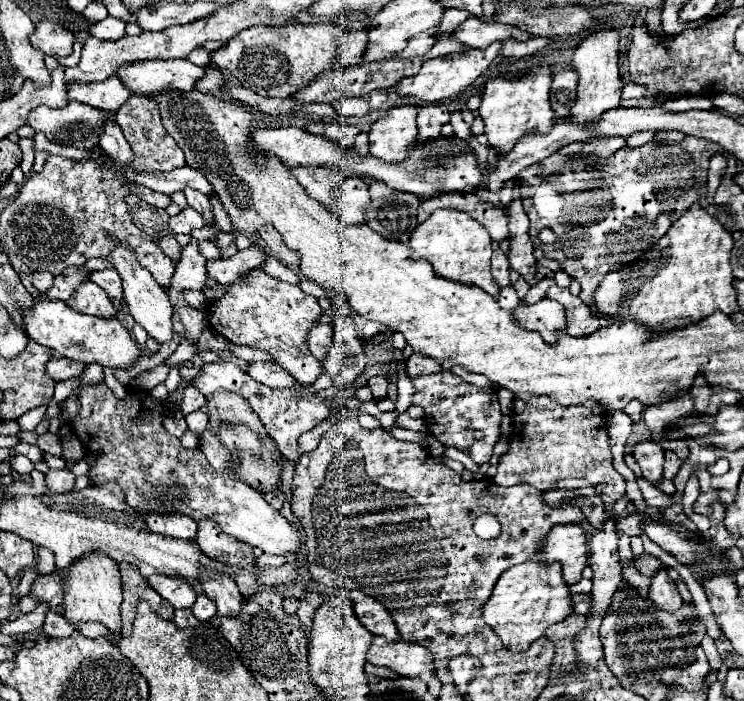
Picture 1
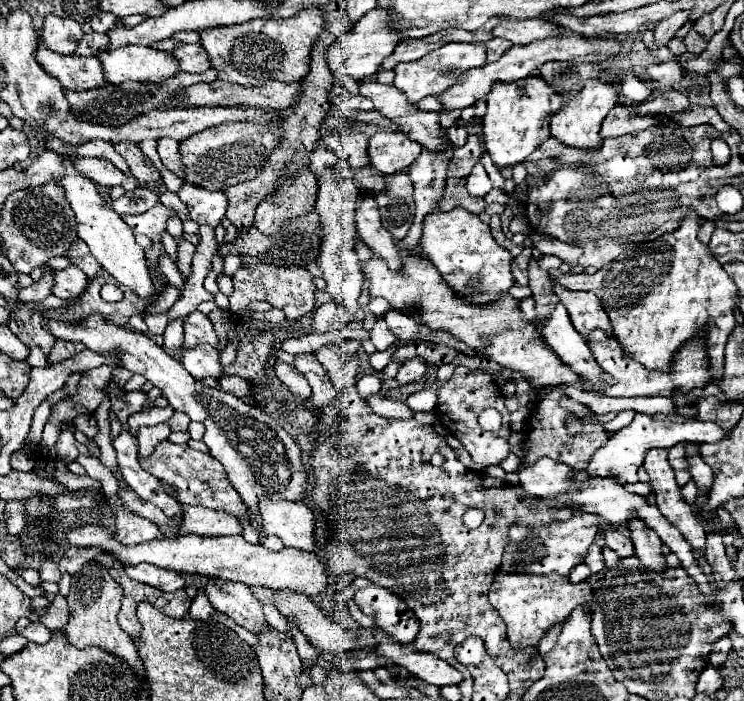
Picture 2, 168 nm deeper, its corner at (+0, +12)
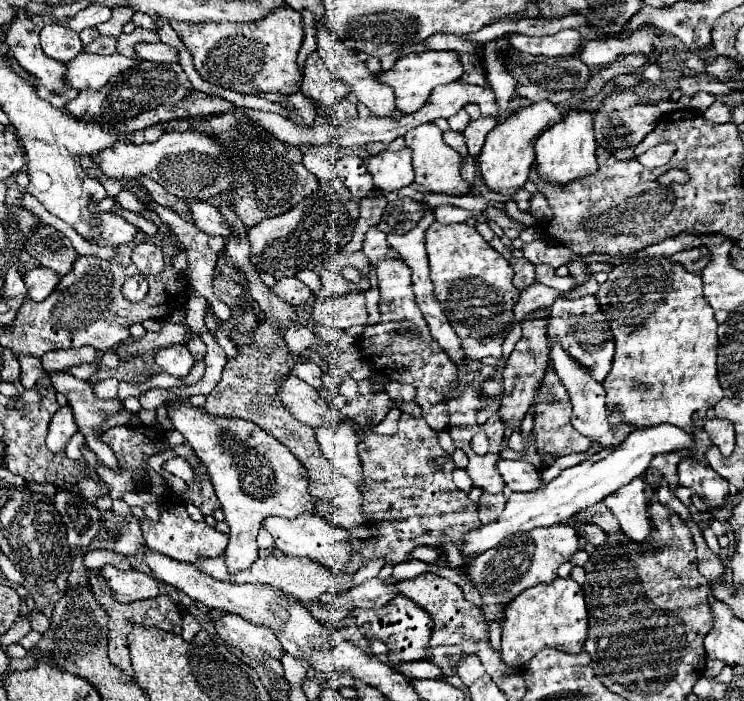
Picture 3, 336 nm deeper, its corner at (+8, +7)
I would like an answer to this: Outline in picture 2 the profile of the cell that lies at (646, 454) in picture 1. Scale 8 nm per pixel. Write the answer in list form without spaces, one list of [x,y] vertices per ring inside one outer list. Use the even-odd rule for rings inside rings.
[[[649,450],[643,466],[651,478],[657,508],[661,508],[661,514],[679,528],[679,532],[685,536],[685,540],[689,540],[693,550],[705,550],[703,524],[681,496],[679,484],[675,480],[675,470],[667,462],[667,450]]]

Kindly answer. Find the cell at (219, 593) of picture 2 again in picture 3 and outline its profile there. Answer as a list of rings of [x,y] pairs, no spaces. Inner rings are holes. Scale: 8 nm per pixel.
[[[227,613],[223,617],[215,617],[213,621],[219,637],[227,641],[229,645],[241,649],[245,655],[255,659],[257,663],[263,663],[265,657],[281,657],[281,643],[267,627],[253,625],[245,621],[239,615]]]

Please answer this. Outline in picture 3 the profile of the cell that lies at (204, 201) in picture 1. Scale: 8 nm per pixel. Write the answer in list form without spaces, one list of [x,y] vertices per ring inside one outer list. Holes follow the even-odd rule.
[[[187,199],[185,203],[189,205],[189,213],[191,213],[193,225],[199,231],[203,231],[205,235],[225,235],[225,233],[231,233],[229,225],[221,217],[219,209],[213,207],[211,203],[199,201],[199,199]]]

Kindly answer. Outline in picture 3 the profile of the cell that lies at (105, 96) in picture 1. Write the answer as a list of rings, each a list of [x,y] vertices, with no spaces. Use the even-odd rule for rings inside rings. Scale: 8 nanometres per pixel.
[[[19,9],[19,11],[17,11],[17,17],[15,17],[15,21],[11,23],[11,27],[9,27],[7,35],[5,35],[5,43],[9,45],[11,55],[17,59],[17,63],[19,63],[31,77],[37,79],[37,93],[39,93],[39,97],[43,97],[45,101],[49,101],[49,103],[55,105],[57,109],[63,109],[67,101],[71,101],[73,97],[77,97],[79,91],[65,83],[65,69],[67,69],[65,63],[55,61],[55,59],[47,57],[47,55],[41,51],[39,39],[37,39],[37,25],[35,25],[31,19],[27,19],[25,9]]]

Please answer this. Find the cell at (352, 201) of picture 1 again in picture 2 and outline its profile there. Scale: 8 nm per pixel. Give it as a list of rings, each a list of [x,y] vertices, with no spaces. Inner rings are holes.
[[[363,194],[357,202],[357,234],[359,238],[393,268],[401,270],[401,250],[395,244],[395,238],[383,228],[379,218],[379,208],[373,196]]]

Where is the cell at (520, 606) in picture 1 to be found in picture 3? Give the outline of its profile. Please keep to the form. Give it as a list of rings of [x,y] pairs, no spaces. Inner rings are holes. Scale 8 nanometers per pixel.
[[[557,577],[557,581],[525,589],[505,605],[501,629],[501,659],[513,669],[527,665],[527,661],[545,647],[555,647],[567,653],[583,651],[587,637],[587,607],[581,585],[573,579]]]

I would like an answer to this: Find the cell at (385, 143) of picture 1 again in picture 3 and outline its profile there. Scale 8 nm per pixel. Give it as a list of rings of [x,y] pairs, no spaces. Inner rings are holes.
[[[405,147],[401,151],[381,151],[369,157],[367,171],[373,177],[373,183],[383,193],[391,193],[401,189],[413,181],[413,167],[411,167],[411,149]]]

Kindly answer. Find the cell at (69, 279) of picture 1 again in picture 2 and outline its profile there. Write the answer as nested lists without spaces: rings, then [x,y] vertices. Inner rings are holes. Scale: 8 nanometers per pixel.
[[[45,268],[43,276],[37,282],[33,282],[29,288],[19,290],[19,300],[21,302],[41,302],[51,294],[51,286],[53,286],[53,270]]]

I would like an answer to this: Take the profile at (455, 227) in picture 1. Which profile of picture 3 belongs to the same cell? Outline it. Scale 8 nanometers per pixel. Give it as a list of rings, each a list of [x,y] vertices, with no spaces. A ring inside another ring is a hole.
[[[431,223],[431,227],[425,231],[425,247],[435,297],[441,301],[455,333],[459,337],[481,339],[489,333],[503,331],[511,321],[511,309],[519,299],[519,289],[515,289],[511,283],[511,263],[505,261],[501,253],[491,249],[475,227],[467,223]]]

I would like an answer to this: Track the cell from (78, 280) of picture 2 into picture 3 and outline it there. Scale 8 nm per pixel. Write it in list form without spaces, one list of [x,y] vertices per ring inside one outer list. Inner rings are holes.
[[[37,267],[37,269],[31,269],[23,275],[23,281],[27,285],[27,295],[29,299],[33,301],[43,301],[47,299],[57,283],[59,283],[59,275],[53,271],[53,269],[47,269],[47,267]]]

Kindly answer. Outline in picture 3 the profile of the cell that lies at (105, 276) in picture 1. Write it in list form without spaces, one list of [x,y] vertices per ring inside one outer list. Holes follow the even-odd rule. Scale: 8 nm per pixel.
[[[43,225],[29,241],[29,255],[33,255],[43,267],[53,269],[57,275],[67,275],[73,271],[77,253],[71,241],[51,225]]]

